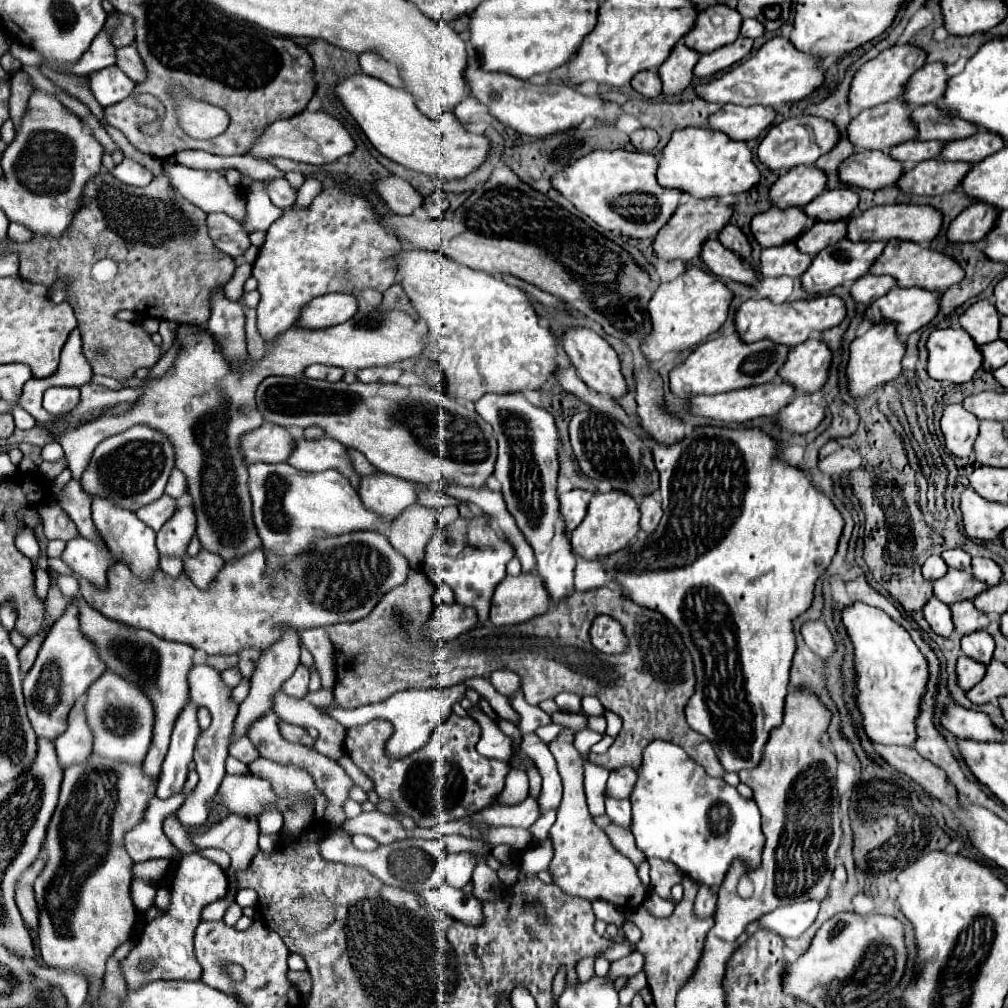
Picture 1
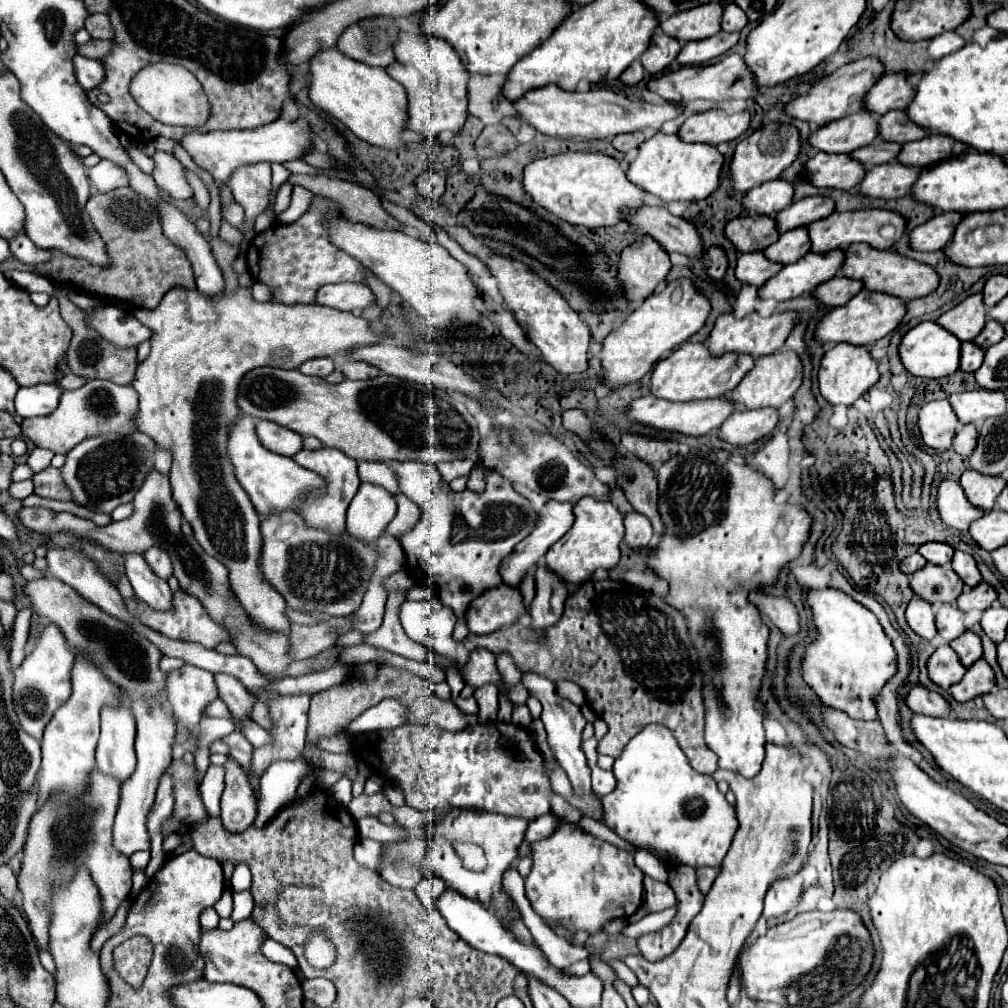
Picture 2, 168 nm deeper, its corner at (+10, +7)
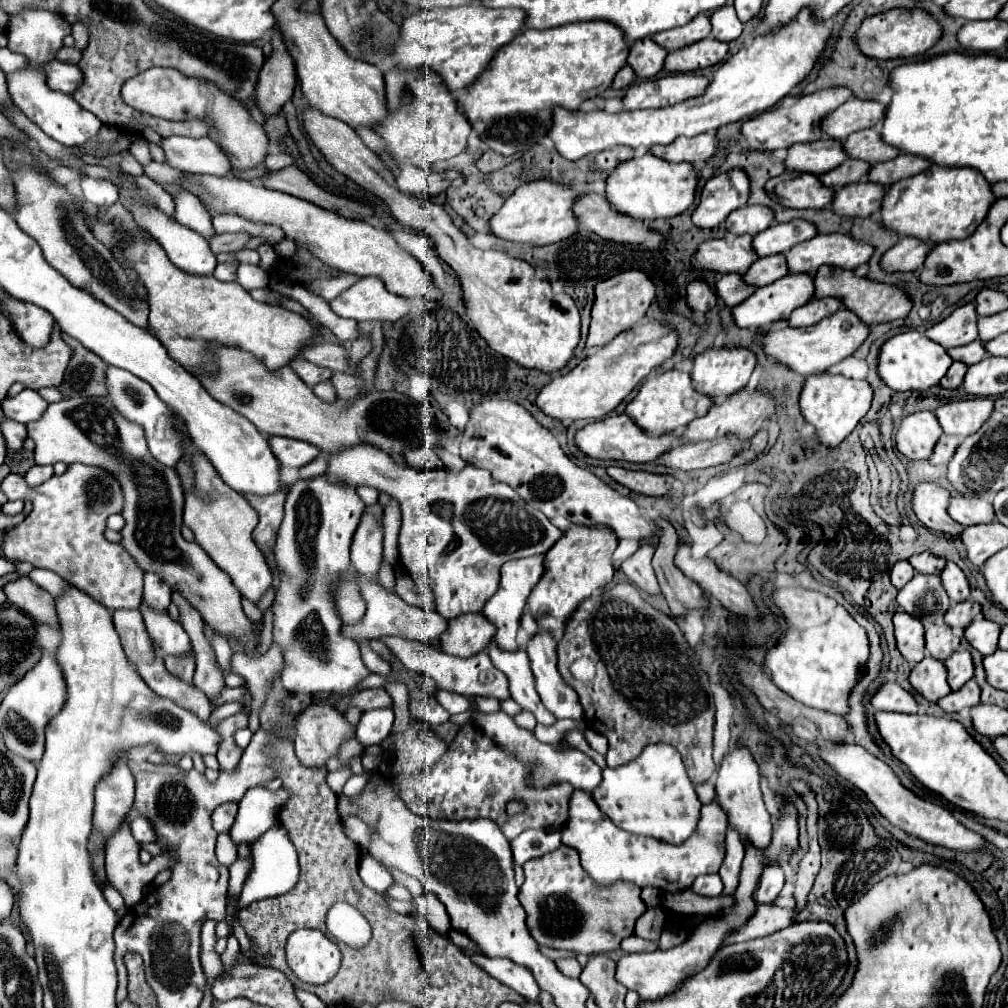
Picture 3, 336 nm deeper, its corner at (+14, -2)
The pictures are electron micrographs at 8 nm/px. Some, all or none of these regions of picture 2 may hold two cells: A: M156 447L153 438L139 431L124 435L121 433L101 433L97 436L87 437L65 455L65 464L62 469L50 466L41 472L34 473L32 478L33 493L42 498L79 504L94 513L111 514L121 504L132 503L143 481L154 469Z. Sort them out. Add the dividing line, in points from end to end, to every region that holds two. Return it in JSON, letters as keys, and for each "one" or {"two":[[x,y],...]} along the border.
{"A":{"two":[[61,469],[61,475],[74,502]]}}

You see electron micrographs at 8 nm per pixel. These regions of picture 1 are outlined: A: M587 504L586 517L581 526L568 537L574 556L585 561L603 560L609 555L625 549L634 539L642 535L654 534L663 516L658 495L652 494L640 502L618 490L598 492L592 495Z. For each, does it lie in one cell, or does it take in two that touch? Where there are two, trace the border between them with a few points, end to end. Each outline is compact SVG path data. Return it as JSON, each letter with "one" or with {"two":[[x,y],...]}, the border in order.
{"A":{"two":[[639,502],[638,510],[640,516],[638,529],[640,533]]}}

